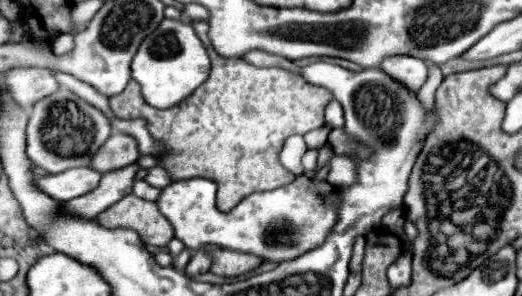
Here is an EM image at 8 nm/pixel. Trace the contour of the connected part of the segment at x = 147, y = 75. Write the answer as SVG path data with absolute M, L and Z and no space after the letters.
M165 18L159 24L159 28L141 42L133 58L131 70L133 70L133 78L141 84L141 92L147 104L155 108L171 108L181 100L185 100L189 94L193 94L207 80L209 56L189 22Z

